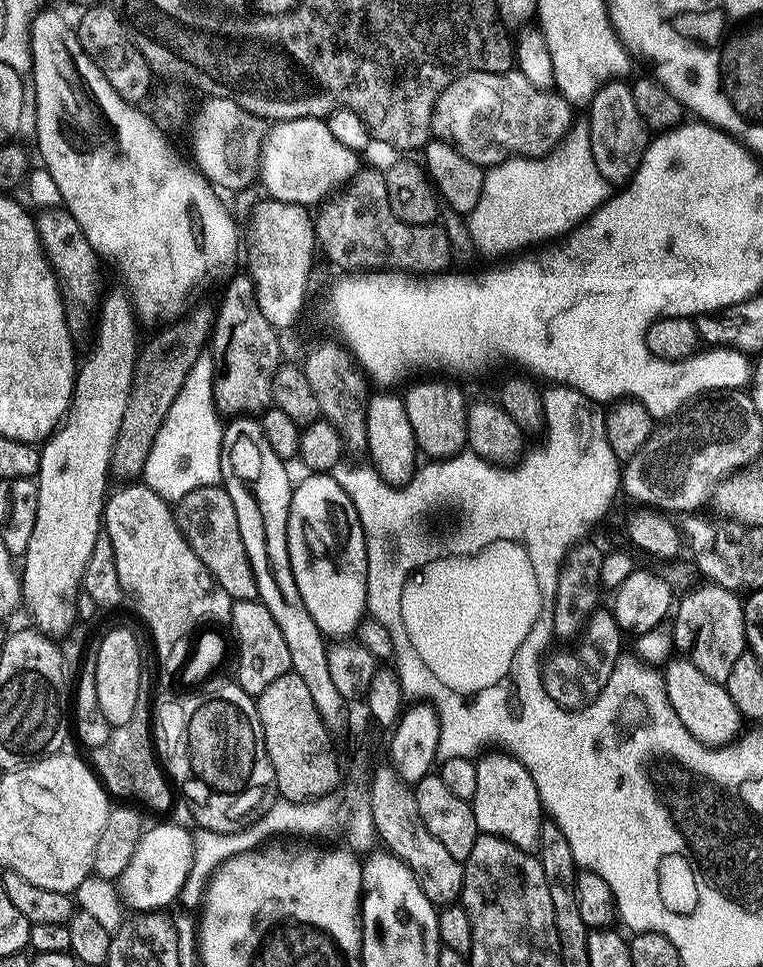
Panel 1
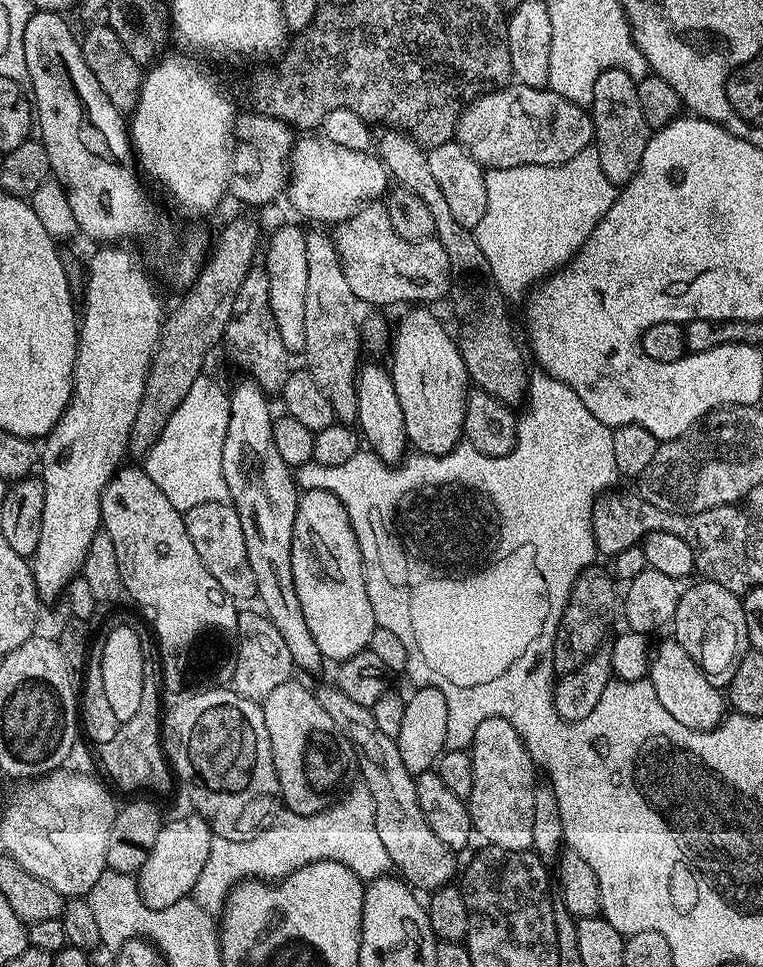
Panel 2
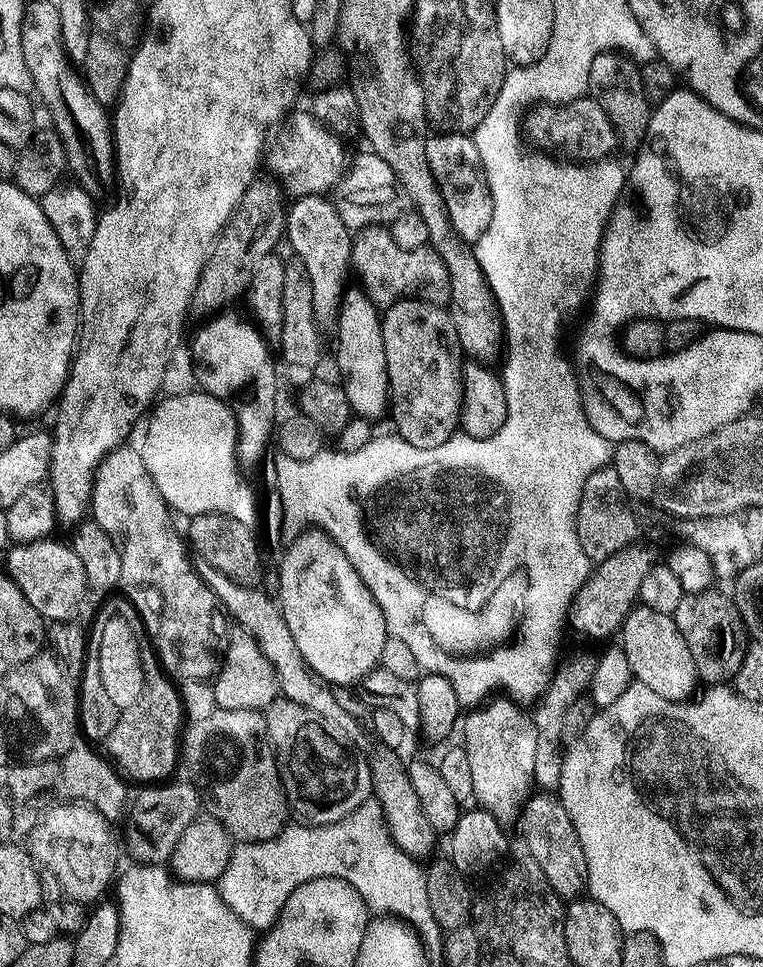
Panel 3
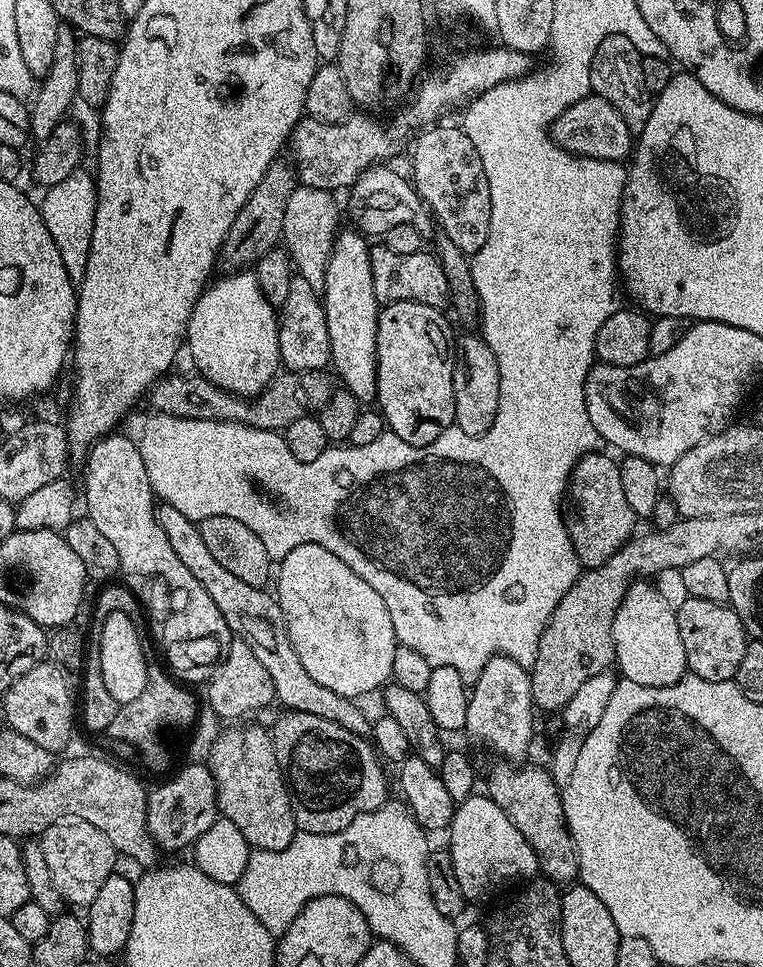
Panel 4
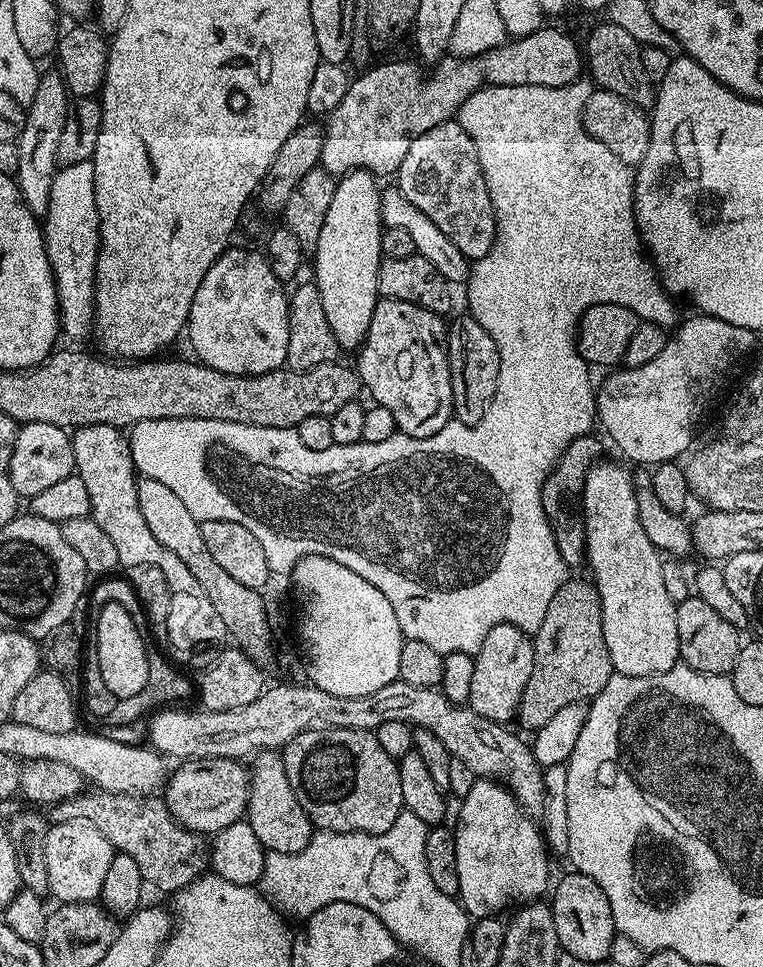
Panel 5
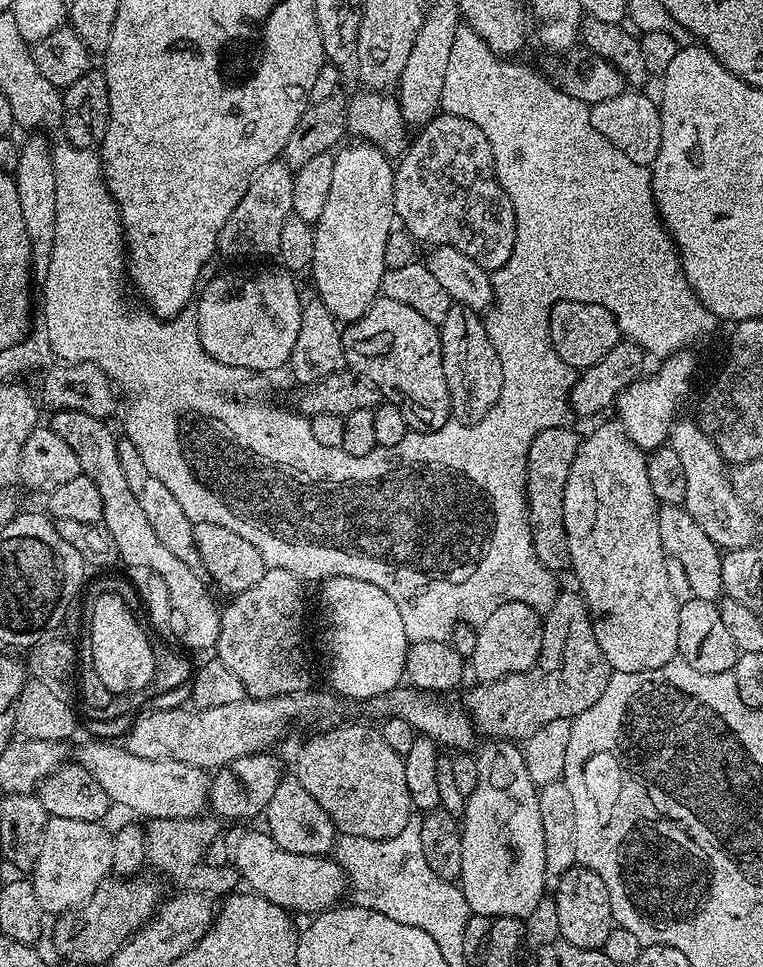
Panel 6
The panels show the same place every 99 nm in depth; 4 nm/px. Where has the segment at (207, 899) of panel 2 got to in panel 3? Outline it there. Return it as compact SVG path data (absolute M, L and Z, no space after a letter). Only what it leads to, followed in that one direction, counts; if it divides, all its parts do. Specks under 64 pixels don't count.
M369 798L366 802L362 802L362 806L358 806L358 810L354 810L346 818L342 818L338 822L333 824L314 824L307 825L303 822L289 823L276 837L272 840L263 840L257 844L246 844L243 842L237 843L233 847L230 854L230 860L226 862L226 870L222 870L220 879L218 881L218 891L222 902L226 904L234 915L241 920L244 924L248 925L253 930L267 930L275 924L278 917L280 917L280 911L282 906L286 902L286 898L290 898L290 894L294 894L294 890L298 890L298 886L302 886L308 880L314 878L326 878L327 876L333 876L334 878L342 878L346 882L350 882L350 886L354 886L354 890L358 890L358 894L362 897L365 904L369 909L376 914L395 914L404 923L412 925L412 929L416 931L420 941L424 943L425 949L433 950L432 948L439 949L442 944L442 929L438 926L438 922L434 922L434 914L430 911L430 898L426 898L426 872L422 867L419 868L417 861L411 856L407 856L405 852L401 851L399 847L392 841L392 836L388 833L388 828L384 825L384 815L382 814L382 806L374 798Z

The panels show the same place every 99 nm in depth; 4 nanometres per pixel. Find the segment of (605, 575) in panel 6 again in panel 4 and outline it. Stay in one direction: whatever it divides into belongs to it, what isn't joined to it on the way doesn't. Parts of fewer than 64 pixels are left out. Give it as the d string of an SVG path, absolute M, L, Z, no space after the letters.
M637 579L622 598L614 618L614 650L616 651L615 667L619 675L630 682L638 682L638 686L654 686L655 688L668 688L678 682L688 672L686 662L686 646L682 646L682 634L678 634L676 609L666 606L662 594L658 594L655 583L647 579Z

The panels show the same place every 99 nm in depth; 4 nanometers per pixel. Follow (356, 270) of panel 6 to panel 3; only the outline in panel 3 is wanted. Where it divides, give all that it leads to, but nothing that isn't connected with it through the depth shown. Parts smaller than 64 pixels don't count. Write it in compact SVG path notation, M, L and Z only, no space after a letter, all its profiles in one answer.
M352 286L340 303L340 317L336 320L336 364L340 367L339 383L344 389L353 413L365 422L377 422L389 415L390 393L386 370L386 346L382 342L377 305L359 287Z

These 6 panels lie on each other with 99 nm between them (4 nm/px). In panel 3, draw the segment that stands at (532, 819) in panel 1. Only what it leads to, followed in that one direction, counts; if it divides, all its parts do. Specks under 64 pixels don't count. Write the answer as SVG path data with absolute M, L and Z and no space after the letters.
M507 698L496 699L463 717L462 747L466 750L466 758L470 758L477 805L489 812L501 826L507 826L521 819L524 804L533 795L534 753L538 734L531 715L521 705Z

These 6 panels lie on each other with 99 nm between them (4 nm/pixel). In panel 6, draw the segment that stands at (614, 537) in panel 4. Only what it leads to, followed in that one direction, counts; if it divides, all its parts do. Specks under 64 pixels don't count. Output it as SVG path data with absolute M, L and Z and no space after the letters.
M569 426L547 428L534 438L528 451L528 524L532 528L532 541L538 558L552 572L563 574L570 568L570 546L566 542L564 521L564 495L566 478L570 478L570 466L580 449L581 433Z

